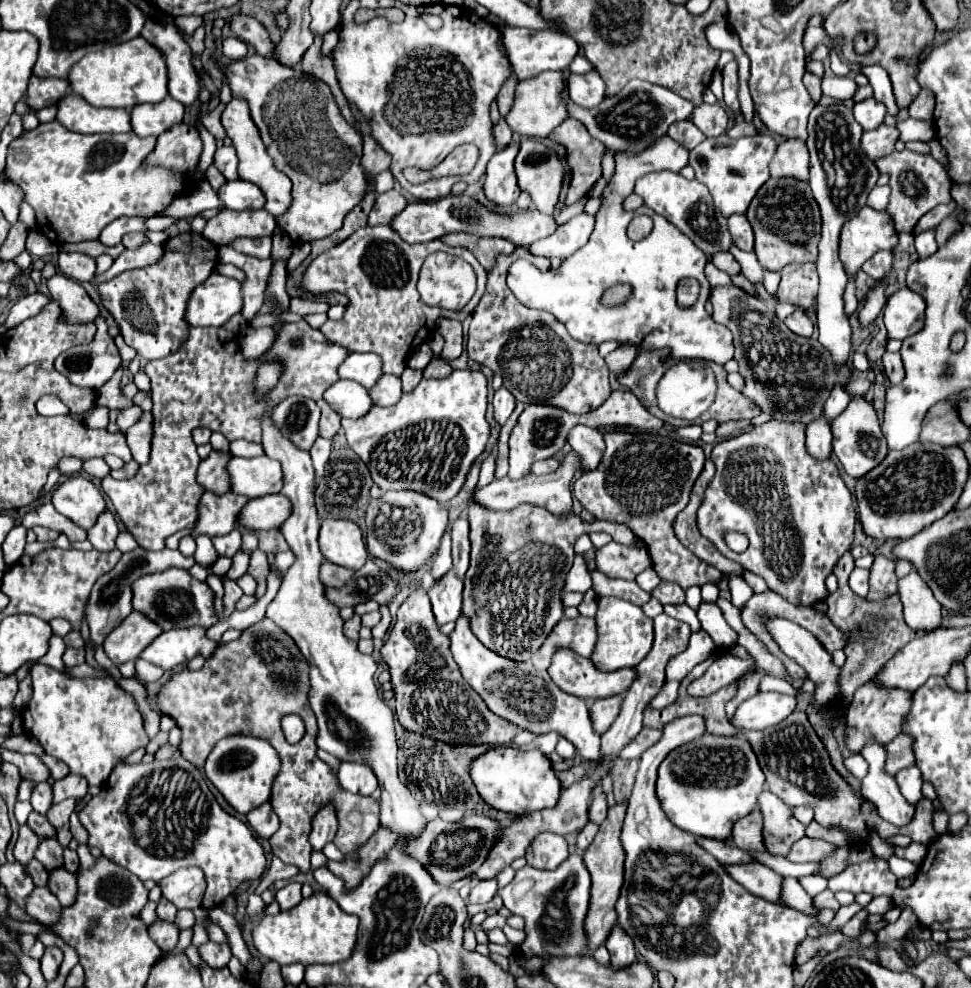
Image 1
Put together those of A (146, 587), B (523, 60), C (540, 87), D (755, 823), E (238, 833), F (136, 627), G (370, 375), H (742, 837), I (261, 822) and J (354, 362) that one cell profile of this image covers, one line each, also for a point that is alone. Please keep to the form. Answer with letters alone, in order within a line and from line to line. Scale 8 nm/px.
A
B
C
D H
E
F
G J
I

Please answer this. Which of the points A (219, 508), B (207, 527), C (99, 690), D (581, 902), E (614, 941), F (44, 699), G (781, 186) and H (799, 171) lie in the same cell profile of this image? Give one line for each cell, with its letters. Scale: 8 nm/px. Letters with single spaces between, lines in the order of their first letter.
A B
C F
D
E
G
H

